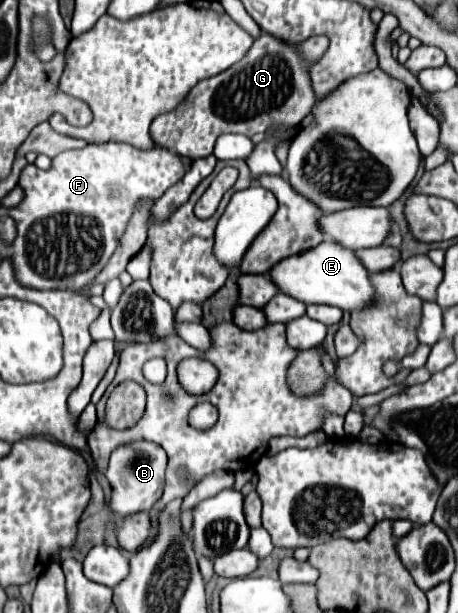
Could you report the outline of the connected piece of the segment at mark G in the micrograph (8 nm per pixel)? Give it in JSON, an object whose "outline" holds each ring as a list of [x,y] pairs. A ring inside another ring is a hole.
{"outline":[[[261,35],[249,53],[231,69],[199,81],[173,111],[159,115],[153,123],[153,141],[177,155],[191,159],[209,157],[215,141],[223,133],[241,133],[253,137],[275,125],[297,127],[311,113],[315,93],[309,83],[309,61],[327,51],[325,37],[313,37],[301,47],[289,47],[271,35]]]}

